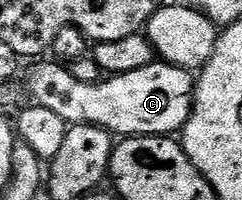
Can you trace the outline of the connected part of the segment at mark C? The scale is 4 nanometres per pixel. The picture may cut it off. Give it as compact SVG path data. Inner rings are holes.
M58 62L38 64L26 80L31 101L60 114L67 125L91 124L118 138L127 136L173 137L185 128L194 109L196 80L187 69L155 62L128 74L103 78L96 84L72 78L69 67Z

